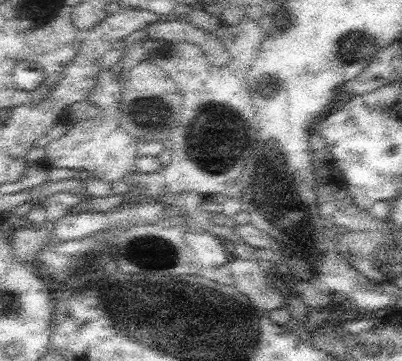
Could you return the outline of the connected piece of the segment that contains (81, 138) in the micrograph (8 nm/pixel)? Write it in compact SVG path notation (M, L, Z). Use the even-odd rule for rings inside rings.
M109 68L99 70L99 78L95 84L95 90L91 92L91 98L87 100L91 102L89 106L97 106L101 108L99 116L85 120L85 122L77 122L77 124L65 124L67 134L61 136L59 140L43 146L45 150L45 158L43 162L39 162L45 168L79 168L79 170L87 170L91 172L97 180L107 180L107 182L121 182L121 180L129 180L135 172L139 172L137 168L137 160L139 160L139 142L137 138L133 138L125 128L121 128L121 114L119 114L119 106L121 106L121 84L119 78L115 78Z

